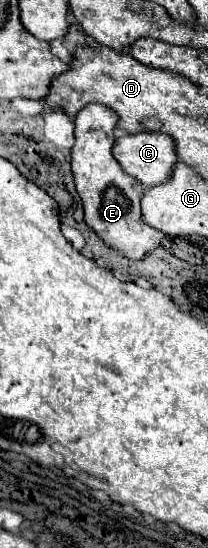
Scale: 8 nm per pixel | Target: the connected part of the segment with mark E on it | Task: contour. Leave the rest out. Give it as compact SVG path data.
M90 103L84 109L80 109L76 115L76 145L72 147L70 163L76 179L76 189L84 203L86 223L104 239L106 245L120 251L128 259L138 261L146 253L156 249L164 235L158 229L152 229L144 223L140 211L144 187L134 177L126 175L118 161L112 157L116 125L118 115L100 103Z

